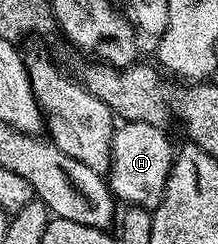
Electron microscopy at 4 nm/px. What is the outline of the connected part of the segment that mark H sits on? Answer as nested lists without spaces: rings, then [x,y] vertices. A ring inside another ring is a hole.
[[[141,120],[121,123],[112,133],[112,164],[106,179],[117,201],[131,206],[155,210],[168,189],[168,175],[174,159],[174,144],[168,141],[165,129],[159,124],[147,124]]]

